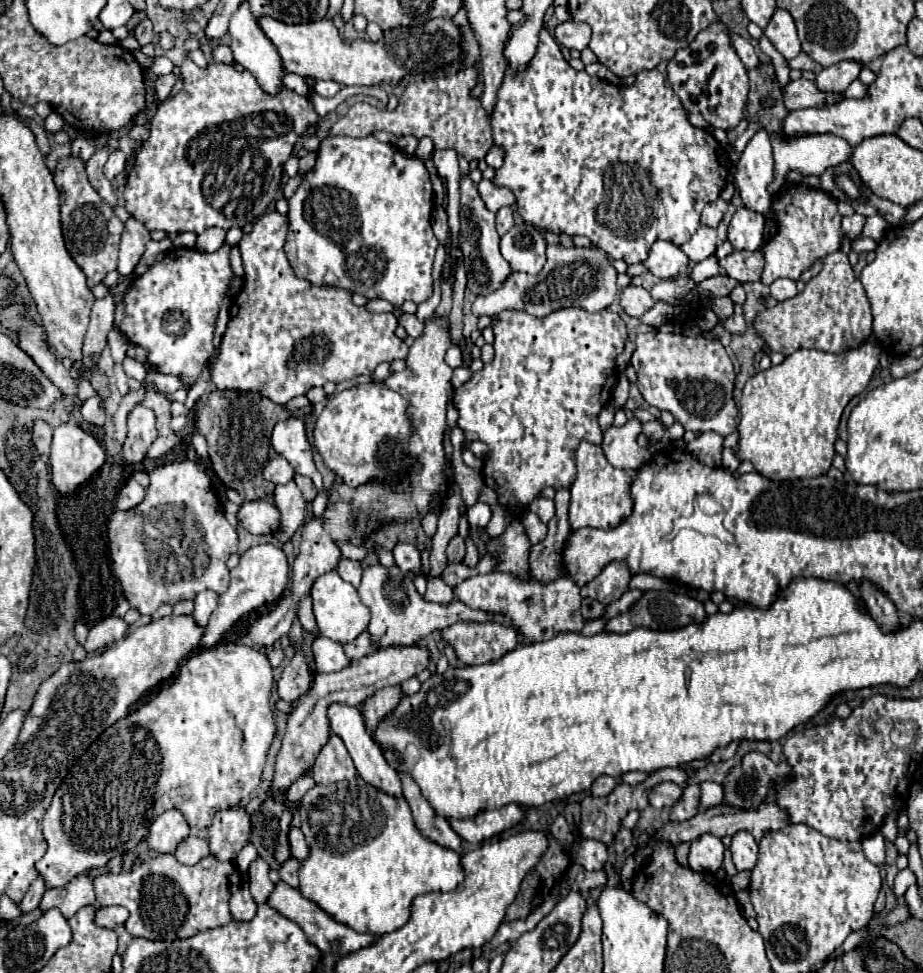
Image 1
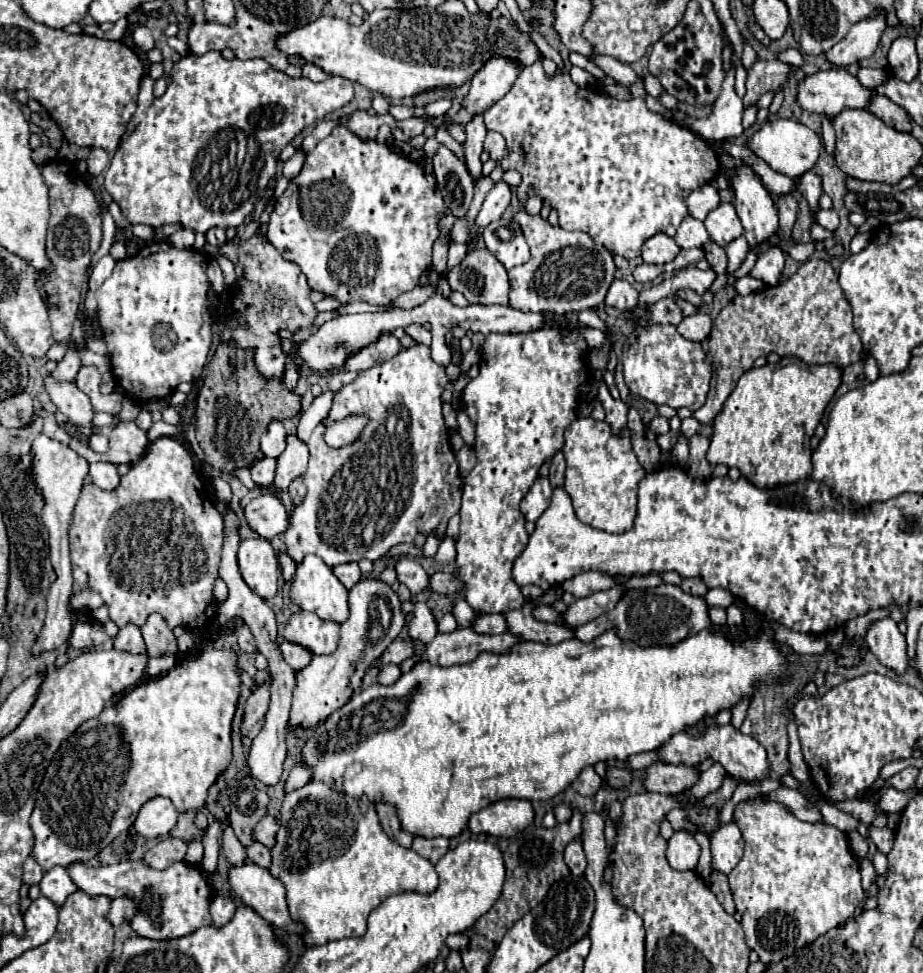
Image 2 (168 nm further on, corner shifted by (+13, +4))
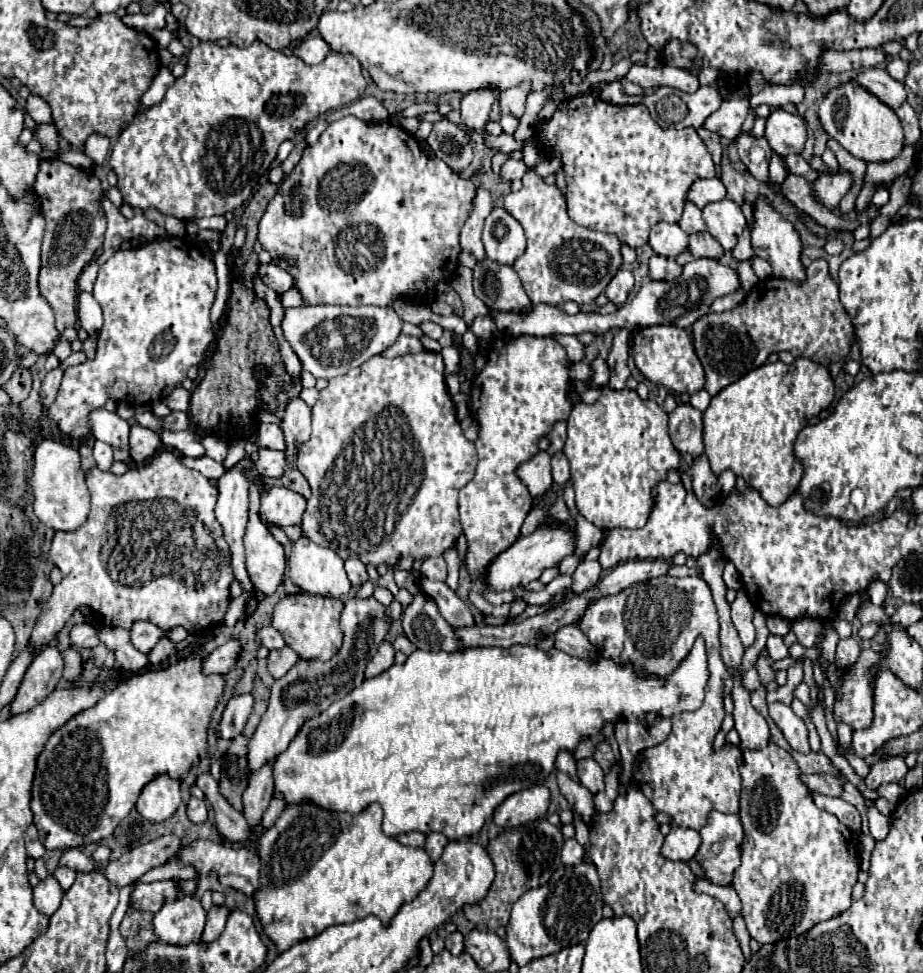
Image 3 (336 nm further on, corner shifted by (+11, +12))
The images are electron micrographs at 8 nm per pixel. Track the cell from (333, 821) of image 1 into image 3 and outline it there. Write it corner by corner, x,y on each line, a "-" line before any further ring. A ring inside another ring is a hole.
304,803
286,807
274,827
260,837
260,891
256,891
252,899
264,933
280,953
298,941
320,935
326,927
336,923
352,923
366,915
376,915
382,923
390,923
392,915
426,887
432,877
432,861
428,853
384,835
380,823
382,813
376,809
376,803
360,815
332,813
312,803

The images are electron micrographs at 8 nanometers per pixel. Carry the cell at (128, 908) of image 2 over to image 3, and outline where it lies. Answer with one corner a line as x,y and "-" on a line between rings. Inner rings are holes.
166,879
166,881
154,881
146,885
136,885
132,893
130,905
138,911
160,911
160,907
166,901
180,899
180,885
178,879

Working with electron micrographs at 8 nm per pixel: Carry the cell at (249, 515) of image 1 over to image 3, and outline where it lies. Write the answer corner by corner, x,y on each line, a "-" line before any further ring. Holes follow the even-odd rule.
272,487
260,497
260,517
278,527
300,525
306,509
306,499
286,487

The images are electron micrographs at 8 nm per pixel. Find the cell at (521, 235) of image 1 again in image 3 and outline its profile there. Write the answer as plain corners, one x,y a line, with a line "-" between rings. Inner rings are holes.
494,207
486,217
482,241
488,259
502,265
512,265
526,249
526,235
522,225
500,207

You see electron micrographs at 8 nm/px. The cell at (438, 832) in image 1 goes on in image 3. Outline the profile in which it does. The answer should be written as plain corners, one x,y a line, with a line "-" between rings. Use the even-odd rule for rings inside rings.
430,833
430,835
428,835
424,849
426,849
426,853
430,855
432,863
436,863
436,861
440,859
440,855
442,855
446,843
448,843
448,839
446,839
442,833

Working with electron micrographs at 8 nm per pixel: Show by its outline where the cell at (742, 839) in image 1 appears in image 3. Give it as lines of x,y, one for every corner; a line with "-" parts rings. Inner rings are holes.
710,811
706,825
700,829
702,845
694,859
704,869
708,881
730,885
736,867
740,865
740,845
744,839
738,815

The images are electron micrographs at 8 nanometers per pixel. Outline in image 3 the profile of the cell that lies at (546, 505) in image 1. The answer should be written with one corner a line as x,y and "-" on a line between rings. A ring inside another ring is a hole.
538,451
532,459
520,463
516,475
528,487
532,497
540,497
552,485
550,469
550,455
546,451

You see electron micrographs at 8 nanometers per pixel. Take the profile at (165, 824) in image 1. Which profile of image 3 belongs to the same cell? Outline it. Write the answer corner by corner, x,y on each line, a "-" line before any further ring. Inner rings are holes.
158,775
140,793
136,809
144,819
160,823
176,813
180,801
180,783
168,775

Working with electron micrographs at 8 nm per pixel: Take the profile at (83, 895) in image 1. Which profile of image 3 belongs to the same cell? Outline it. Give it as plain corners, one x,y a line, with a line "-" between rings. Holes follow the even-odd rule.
58,867
58,869
54,871
54,877
58,879
60,887
62,887
64,891
68,891
68,889
72,887
74,879
76,879
76,871
72,871
72,869
68,869
68,867

